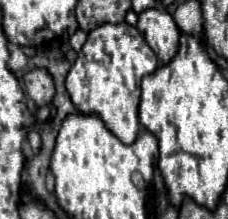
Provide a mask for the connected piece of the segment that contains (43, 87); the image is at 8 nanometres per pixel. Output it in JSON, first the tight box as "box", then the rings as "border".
{"box":[22,68,54,108],"border":[[[34,68],[22,76],[22,84],[26,88],[28,98],[36,104],[36,108],[44,104],[52,104],[54,98],[54,80],[46,68]]]}

